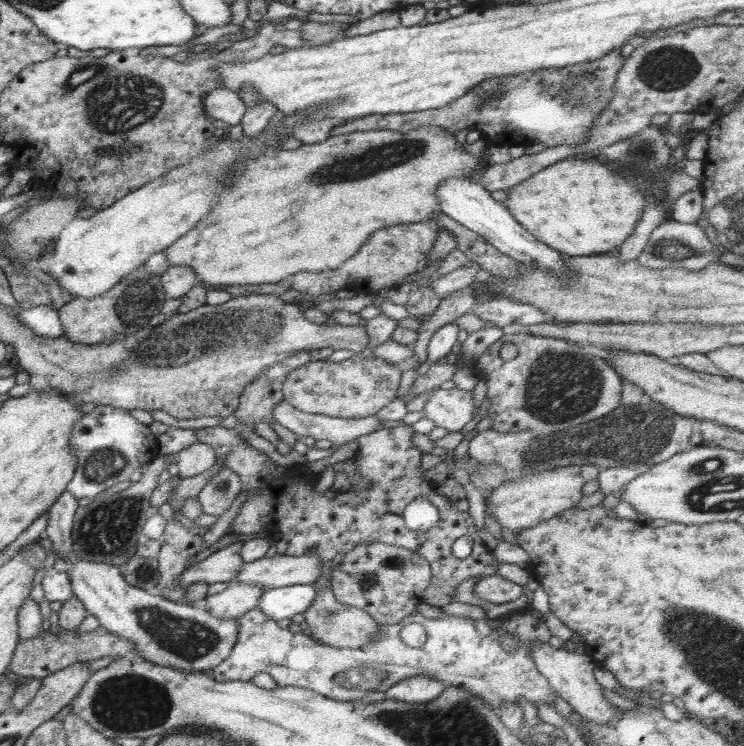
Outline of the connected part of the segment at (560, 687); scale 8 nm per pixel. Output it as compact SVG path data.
M542 642L532 644L529 655L540 674L549 680L557 696L567 701L582 719L598 724L608 724L614 714L620 710L612 706L602 694L602 686L598 684L592 672L597 667L596 662L590 656L585 653L567 652L564 649L556 650L549 643L542 644Z

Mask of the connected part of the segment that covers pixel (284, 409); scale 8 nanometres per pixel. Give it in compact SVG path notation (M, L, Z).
M282 399L272 409L273 420L282 424L300 437L312 436L315 440L330 440L342 446L351 440L370 434L383 427L376 415L364 418L339 419L323 414L308 414L295 409L286 399Z

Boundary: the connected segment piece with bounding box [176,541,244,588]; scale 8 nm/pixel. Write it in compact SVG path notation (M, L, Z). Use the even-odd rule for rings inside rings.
M239 541L218 549L206 559L184 570L176 581L176 586L188 588L194 582L205 582L210 585L216 582L229 584L230 581L234 581L244 563L240 554L242 546L243 541Z

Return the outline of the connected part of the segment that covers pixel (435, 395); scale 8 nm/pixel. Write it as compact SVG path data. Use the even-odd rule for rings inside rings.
M438 387L428 396L422 411L424 417L430 418L436 427L446 429L449 433L460 432L473 419L472 391Z

